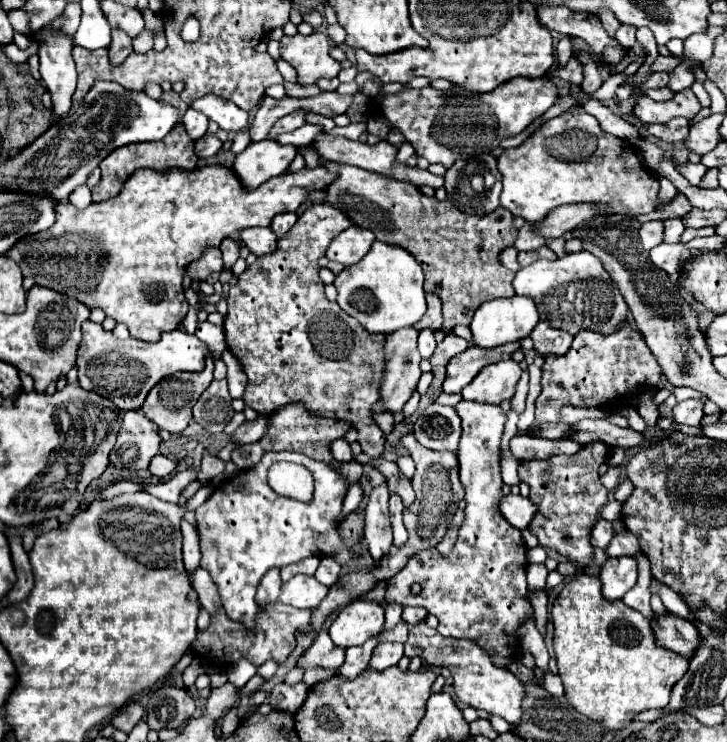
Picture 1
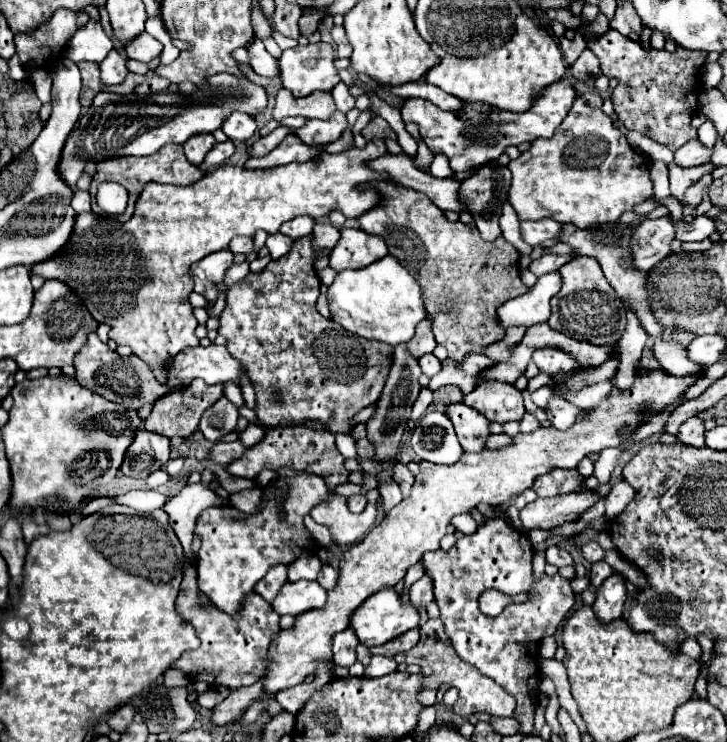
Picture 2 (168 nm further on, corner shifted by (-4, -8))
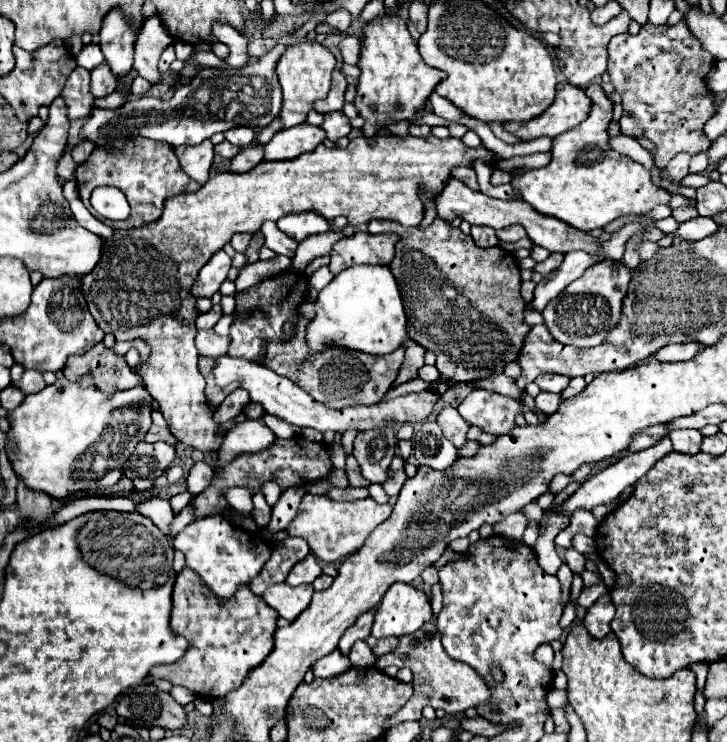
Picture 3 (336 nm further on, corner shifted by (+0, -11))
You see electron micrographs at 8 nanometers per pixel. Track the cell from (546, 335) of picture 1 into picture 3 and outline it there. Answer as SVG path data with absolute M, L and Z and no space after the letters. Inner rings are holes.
M542 374L538 376L538 380L534 380L542 392L562 392L570 378L568 376L560 376L560 374Z

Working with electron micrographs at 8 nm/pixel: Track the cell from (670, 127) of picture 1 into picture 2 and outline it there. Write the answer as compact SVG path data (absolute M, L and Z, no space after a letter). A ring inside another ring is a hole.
M610 29L598 39L586 39L588 49L600 59L602 73L610 79L616 77L620 83L612 91L612 103L618 119L626 129L640 131L660 145L678 151L690 139L696 139L696 129L690 127L690 119L698 109L700 73L706 53L678 47L674 53L652 51L646 53L640 43Z

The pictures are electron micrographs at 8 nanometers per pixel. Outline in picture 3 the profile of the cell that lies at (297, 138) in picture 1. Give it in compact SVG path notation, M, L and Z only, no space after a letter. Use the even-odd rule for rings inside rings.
M328 112L326 118L324 118L322 128L326 130L328 140L332 140L332 142L336 142L342 136L348 136L348 132L352 130L350 118L344 112Z

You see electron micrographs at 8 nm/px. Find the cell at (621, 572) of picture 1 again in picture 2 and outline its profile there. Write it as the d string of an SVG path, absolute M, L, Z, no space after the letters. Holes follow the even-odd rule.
M612 573L596 593L596 601L592 605L596 617L600 621L612 621L622 617L622 609L626 603L628 591L626 591L626 579L620 573Z

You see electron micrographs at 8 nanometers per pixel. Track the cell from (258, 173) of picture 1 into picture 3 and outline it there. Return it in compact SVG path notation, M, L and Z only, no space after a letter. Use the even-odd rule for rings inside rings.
M298 124L274 134L274 138L264 146L264 160L290 160L304 152L314 152L322 144L326 132L320 126Z

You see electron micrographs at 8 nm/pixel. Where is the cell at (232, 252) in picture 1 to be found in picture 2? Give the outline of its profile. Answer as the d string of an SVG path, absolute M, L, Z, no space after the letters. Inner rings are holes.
M234 237L230 241L230 247L228 247L232 253L252 253L254 251L254 243L252 243L252 237Z

